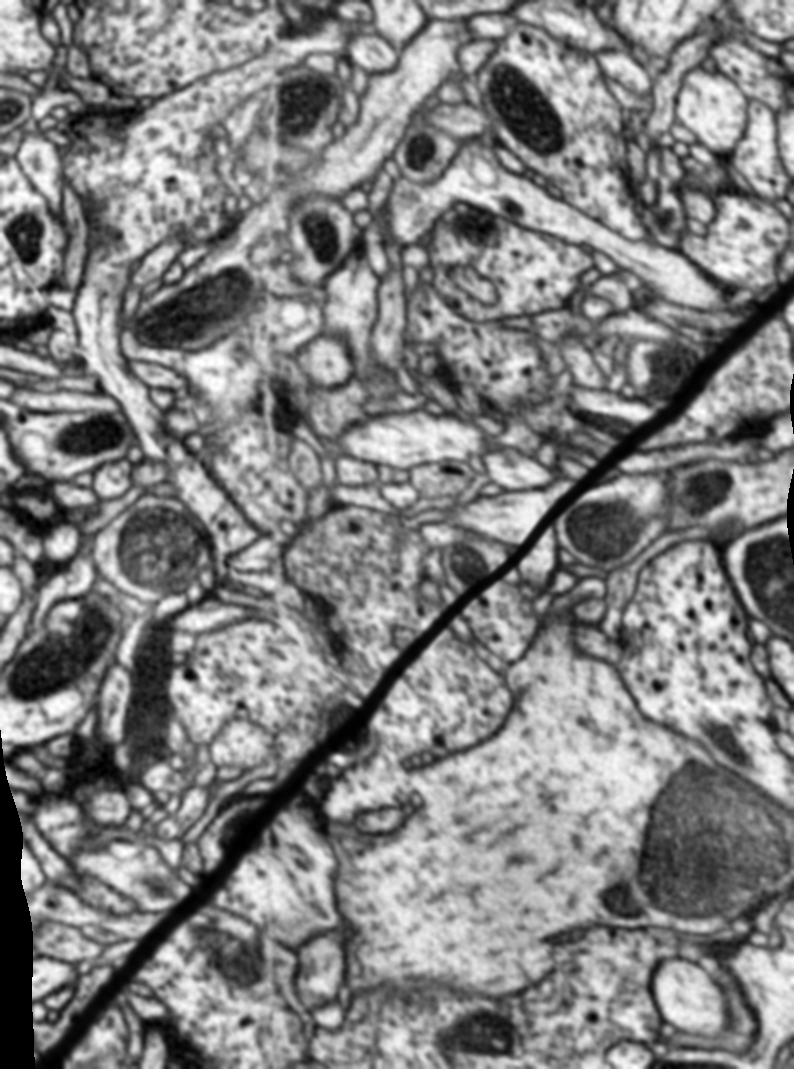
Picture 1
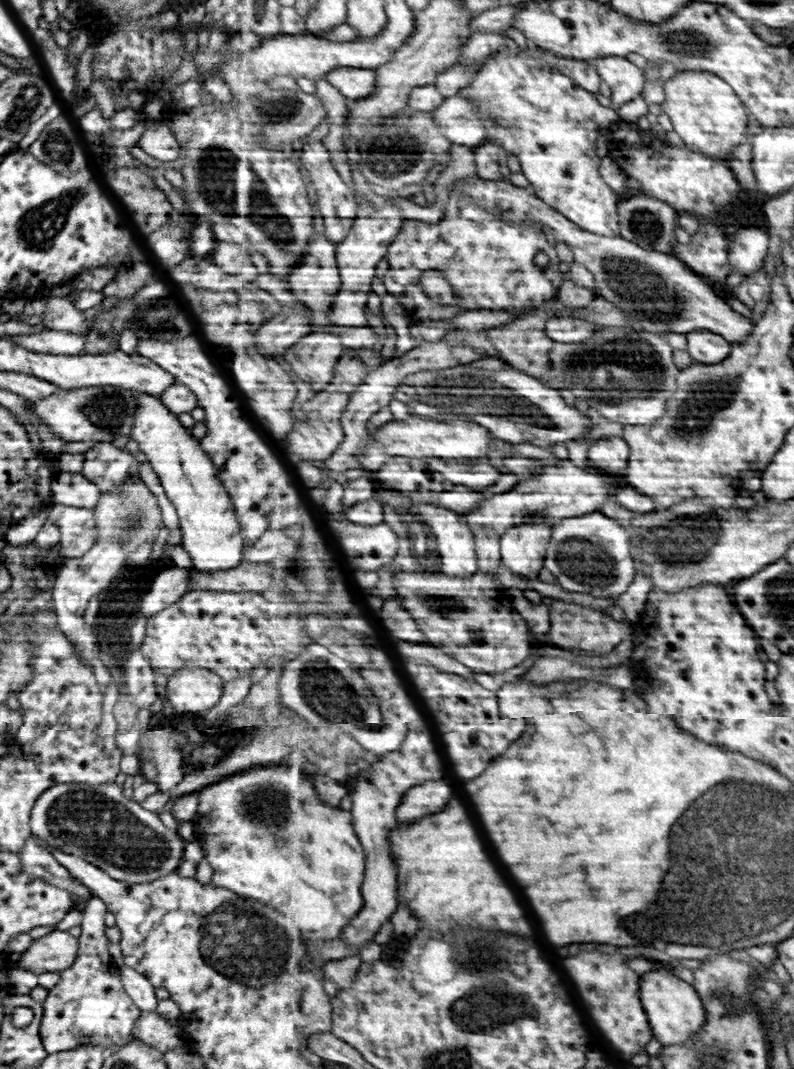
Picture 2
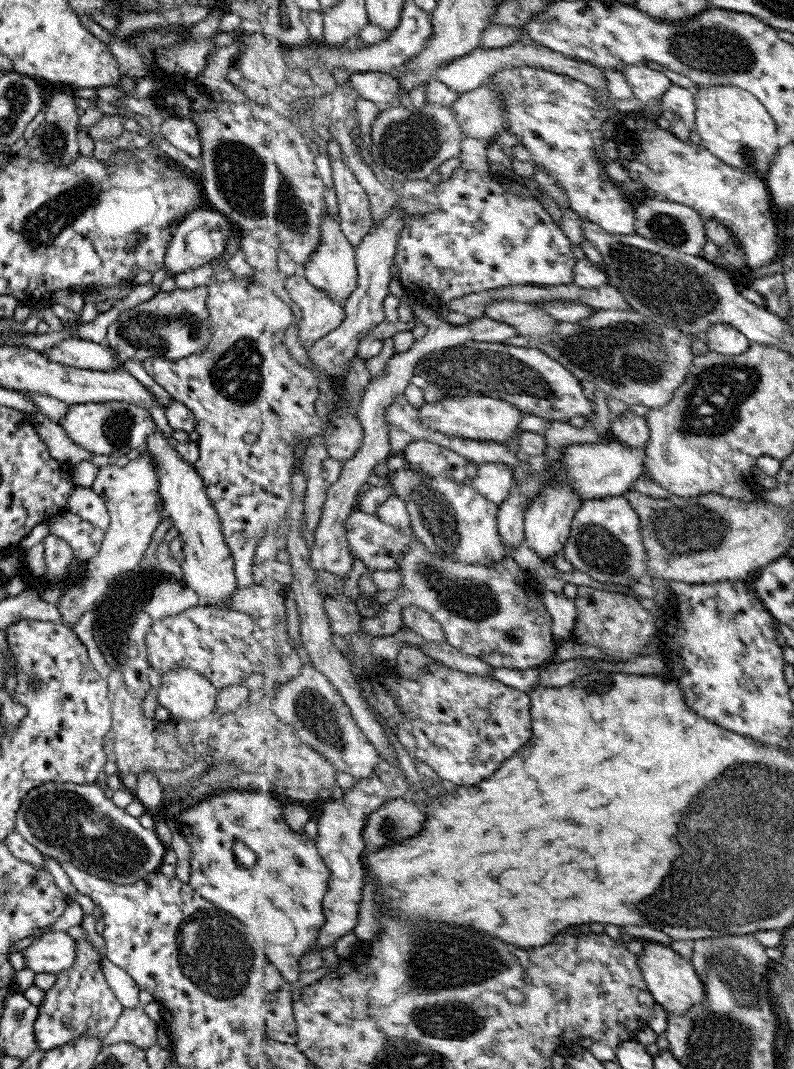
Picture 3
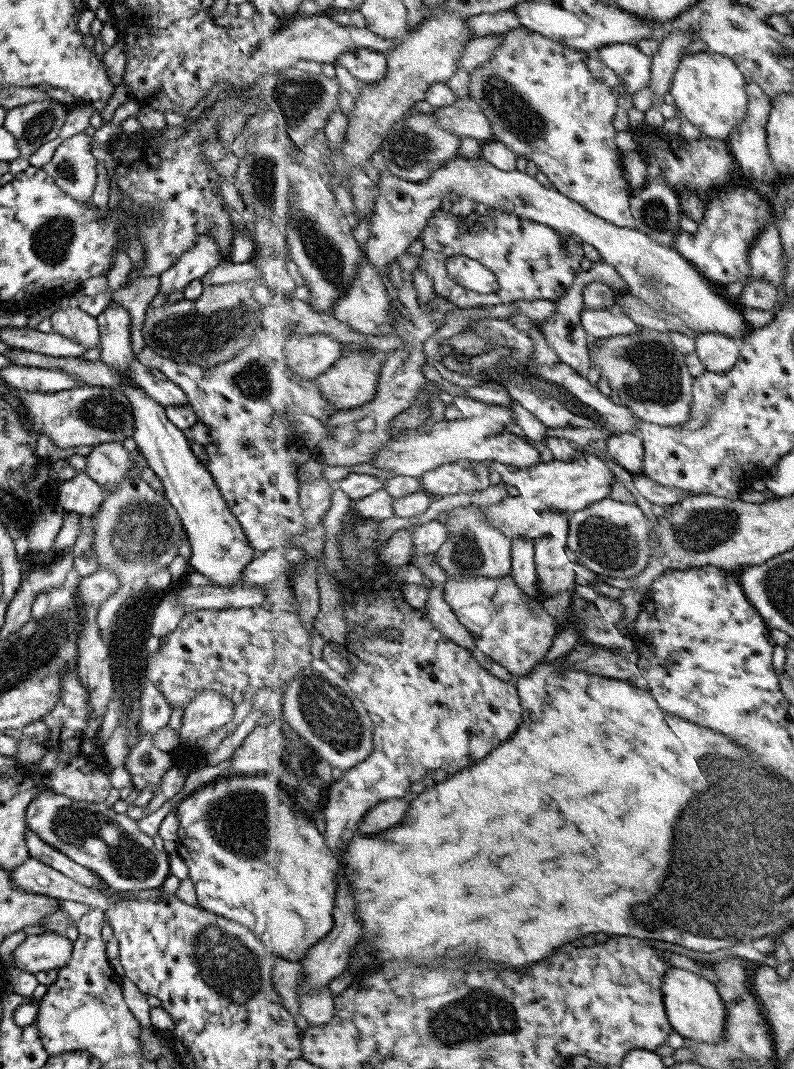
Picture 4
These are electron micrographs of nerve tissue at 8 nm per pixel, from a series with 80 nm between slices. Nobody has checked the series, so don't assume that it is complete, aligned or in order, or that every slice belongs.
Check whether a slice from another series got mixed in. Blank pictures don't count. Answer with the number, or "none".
none

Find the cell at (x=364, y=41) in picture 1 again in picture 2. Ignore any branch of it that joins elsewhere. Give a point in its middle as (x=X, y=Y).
(x=355, y=84)

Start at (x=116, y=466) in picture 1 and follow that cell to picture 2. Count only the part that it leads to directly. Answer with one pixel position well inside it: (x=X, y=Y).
(x=104, y=466)

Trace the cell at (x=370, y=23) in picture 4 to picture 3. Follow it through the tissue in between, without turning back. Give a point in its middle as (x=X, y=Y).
(x=385, y=2)

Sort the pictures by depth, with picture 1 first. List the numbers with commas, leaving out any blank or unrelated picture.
1, 4, 2, 3

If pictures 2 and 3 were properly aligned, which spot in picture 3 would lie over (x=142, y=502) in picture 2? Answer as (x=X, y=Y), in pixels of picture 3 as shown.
(x=144, y=517)

